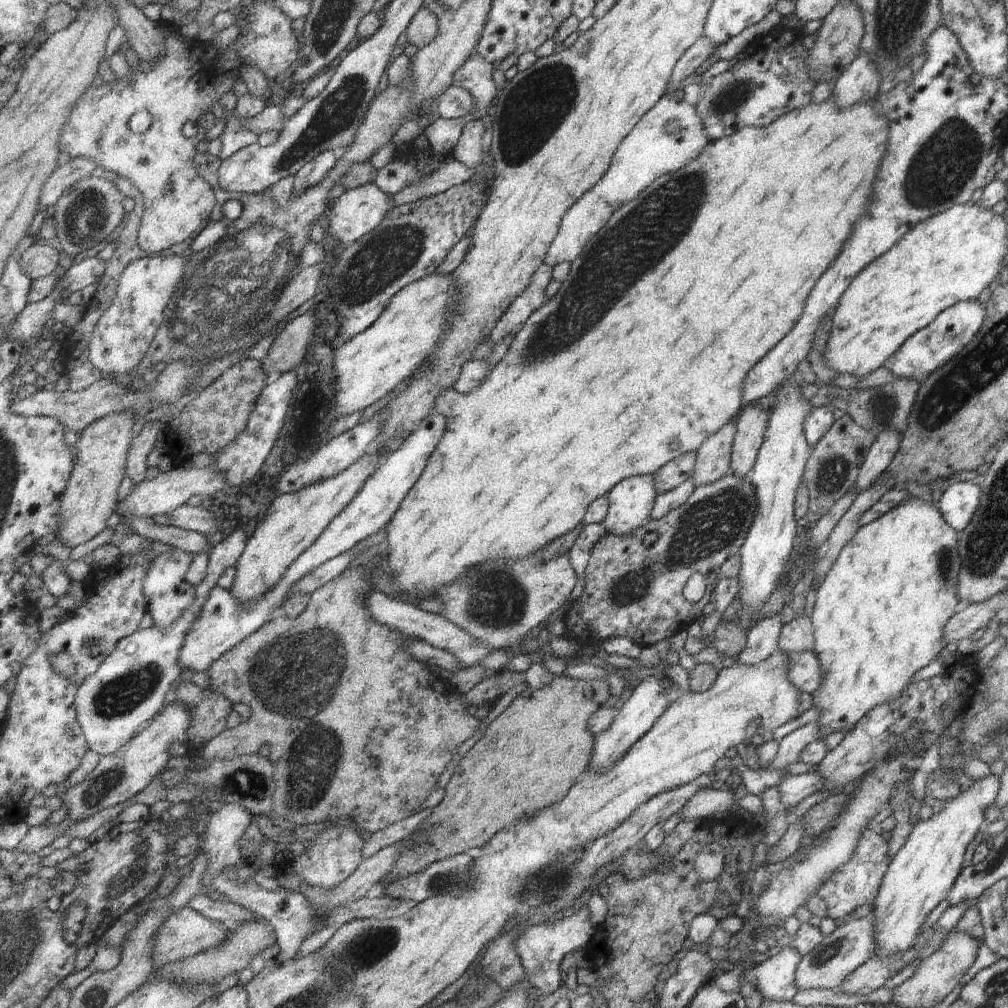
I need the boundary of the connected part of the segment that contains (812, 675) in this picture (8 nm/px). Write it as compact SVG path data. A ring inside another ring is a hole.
M814 652L789 654L787 677L800 693L813 694L822 682L820 671L819 660Z

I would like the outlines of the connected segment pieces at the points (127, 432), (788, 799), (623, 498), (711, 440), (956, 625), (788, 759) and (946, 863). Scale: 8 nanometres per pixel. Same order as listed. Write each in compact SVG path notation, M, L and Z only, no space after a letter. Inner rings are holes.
M131 411L117 413L91 424L82 433L75 447L76 466L73 477L65 492L64 505L61 506L60 518L63 517L63 521L58 538L67 546L74 548L100 536L108 528L110 516L118 510L120 488L126 476L129 476L127 460L135 438L132 428L138 418L140 415L134 415Z
M816 773L790 775L777 786L779 799L785 807L795 807L804 798L823 790L823 778Z
M638 475L622 481L607 497L611 509L605 525L612 535L633 535L650 520L656 504L657 478Z
M736 420L725 424L716 434L708 437L697 450L694 467L696 487L712 484L732 474L731 450L737 431Z
M1003 593L981 603L973 603L962 612L954 614L943 628L945 645L949 642L959 642L970 637L976 630L984 630L990 619L998 612L998 606Z
M814 722L792 731L777 741L779 747L776 758L764 769L772 767L781 769L798 762L800 751L804 750L804 747L807 747L811 742L822 740L824 738L821 736L822 733L824 730L820 729L819 725Z
M996 775L978 779L954 800L947 801L941 812L934 813L926 822L919 820L914 824L904 847L889 862L873 902L874 942L877 943L874 956L884 958L880 956L882 950L889 957L912 948L928 914L947 898L957 880L966 848L976 833L984 829L984 810L996 800L1000 787L1001 778Z

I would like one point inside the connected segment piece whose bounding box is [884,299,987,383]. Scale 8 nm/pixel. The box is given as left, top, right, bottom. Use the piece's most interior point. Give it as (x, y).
(927, 350)

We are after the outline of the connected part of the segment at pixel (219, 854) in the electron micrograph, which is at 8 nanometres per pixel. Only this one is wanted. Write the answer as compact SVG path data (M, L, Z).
M227 803L227 804L223 804L223 805L217 805L216 808L211 812L211 815L210 815L209 818L208 818L208 825L207 825L208 830L207 830L206 834L204 834L204 851L206 851L206 853L207 853L207 855L208 855L208 858L210 859L210 863L209 863L209 867L208 867L208 868L209 868L209 873L208 873L205 877L203 877L202 882L203 882L203 885L205 886L205 889L206 889L207 891L212 891L212 892L214 892L214 894L220 894L220 896L223 896L222 902L230 903L230 902L232 902L232 900L230 899L230 897L221 894L220 892L218 892L218 891L214 888L214 884L212 884L212 878L215 877L215 876L218 876L219 874L224 874L224 873L226 873L227 870L228 870L227 868L230 868L230 866L237 867L237 868L239 868L240 866L244 866L244 862L243 862L243 852L241 851L241 840L243 839L243 836L246 834L246 831L250 828L250 824L252 824L252 815L253 815L253 814L252 814L247 808L244 808L243 806L240 806L240 805L237 805L237 804L234 804L234 803Z

